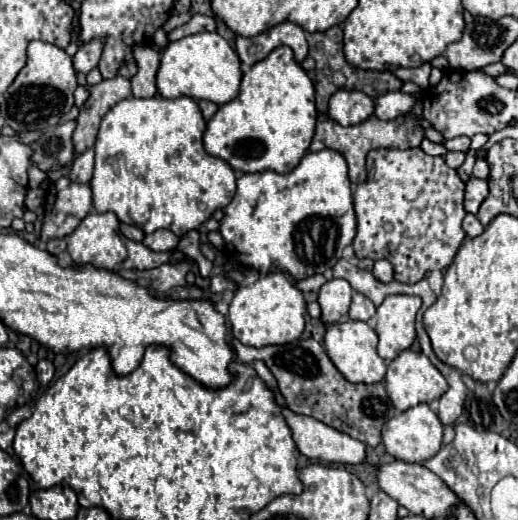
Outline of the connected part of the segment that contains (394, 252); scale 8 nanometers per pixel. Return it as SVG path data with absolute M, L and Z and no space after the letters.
M373 149L375 167L373 177L357 185L353 193L357 215L357 237L353 241L359 259L369 257L373 261L389 259L395 269L395 279L401 283L417 283L429 271L443 271L453 263L453 257L465 239L461 221L465 217L465 183L457 171L451 169L443 157L429 157L423 149Z

